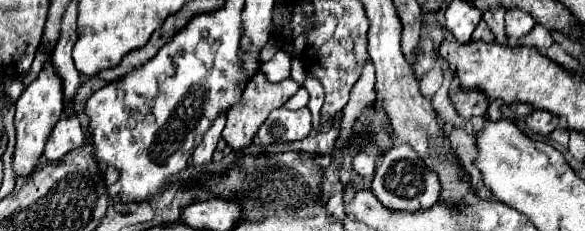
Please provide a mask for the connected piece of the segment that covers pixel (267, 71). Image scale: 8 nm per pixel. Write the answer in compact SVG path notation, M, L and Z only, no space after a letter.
M279 50L270 61L263 62L261 65L261 71L272 83L278 83L289 78L290 70L290 58L282 50Z

